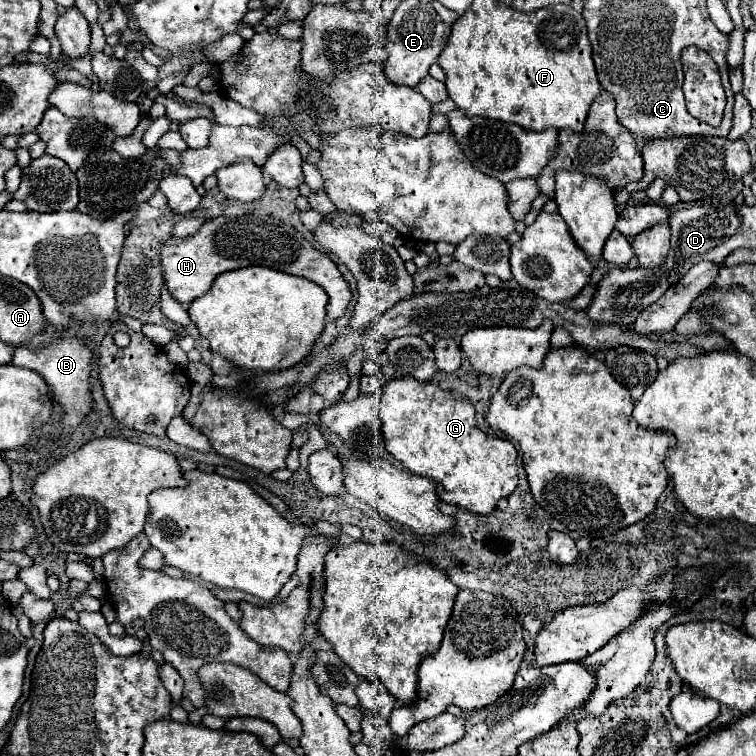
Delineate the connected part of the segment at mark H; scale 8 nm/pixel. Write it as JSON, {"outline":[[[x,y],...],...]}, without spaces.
{"outline":[[[254,213],[242,217],[222,215],[206,221],[190,237],[170,237],[162,245],[160,265],[168,291],[176,301],[186,305],[192,303],[196,297],[202,297],[220,273],[242,269],[248,265],[264,265],[318,283],[330,297],[328,301],[330,319],[340,319],[352,299],[346,279],[342,277],[338,265],[326,253],[314,249],[292,225],[284,225],[276,217],[262,217]]]}

